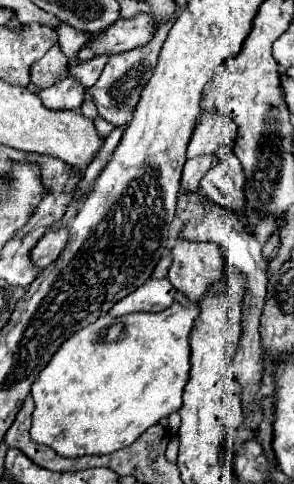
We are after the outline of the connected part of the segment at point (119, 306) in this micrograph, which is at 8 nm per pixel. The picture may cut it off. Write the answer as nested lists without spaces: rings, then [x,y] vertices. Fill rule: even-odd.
[[[150,278],[148,282],[144,282],[144,286],[128,294],[128,298],[116,302],[116,306],[110,310],[110,316],[118,318],[132,312],[160,312],[174,302],[174,294],[176,288],[168,282],[168,278],[162,280]]]

